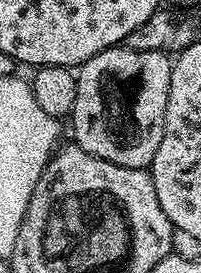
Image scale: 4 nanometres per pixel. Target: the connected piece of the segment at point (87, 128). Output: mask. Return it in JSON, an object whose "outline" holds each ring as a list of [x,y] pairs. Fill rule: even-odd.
{"outline":[[[119,44],[110,50],[94,54],[83,62],[76,70],[76,104],[68,119],[69,125],[74,125],[73,141],[80,148],[84,148],[84,152],[100,160],[108,160],[124,168],[147,169],[156,156],[156,148],[160,148],[160,136],[164,136],[171,61],[169,54],[136,52],[129,50],[124,44]]]}

